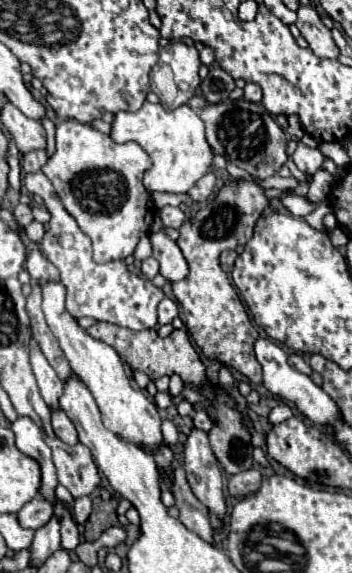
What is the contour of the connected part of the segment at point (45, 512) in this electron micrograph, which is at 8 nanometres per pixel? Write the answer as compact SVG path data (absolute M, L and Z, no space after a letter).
M41 496L33 498L31 502L27 502L27 504L17 512L19 524L21 524L23 528L31 528L31 530L37 530L37 528L45 526L51 516L53 516L53 506L51 506L51 502L47 502L47 500L41 498Z

